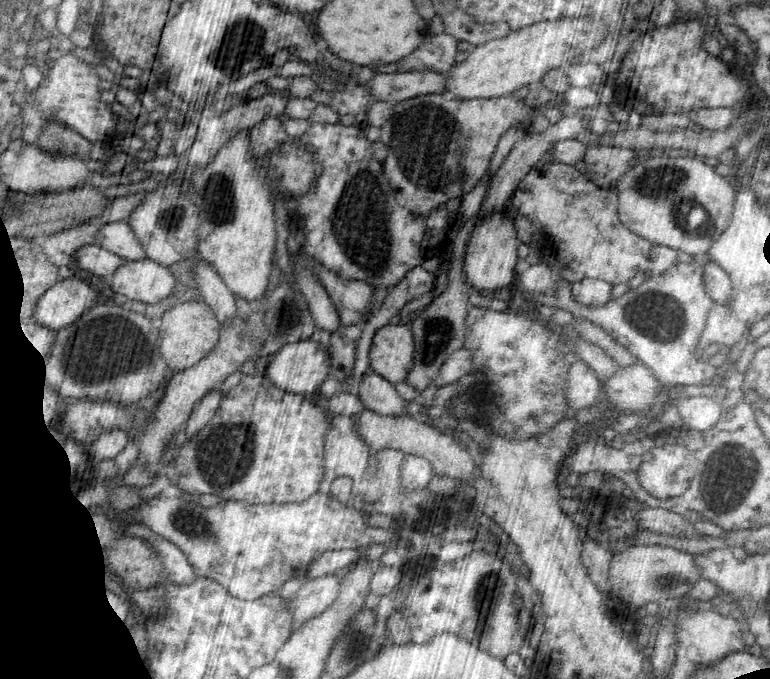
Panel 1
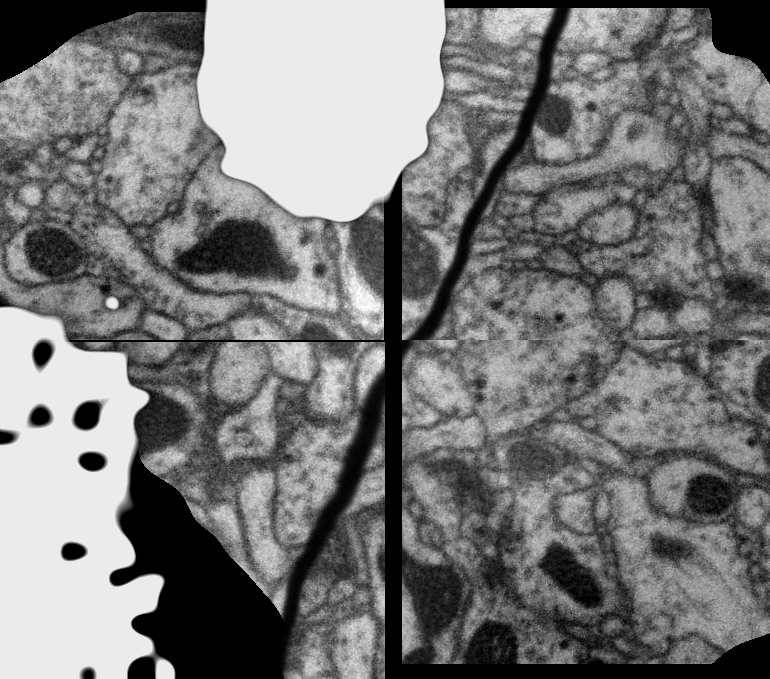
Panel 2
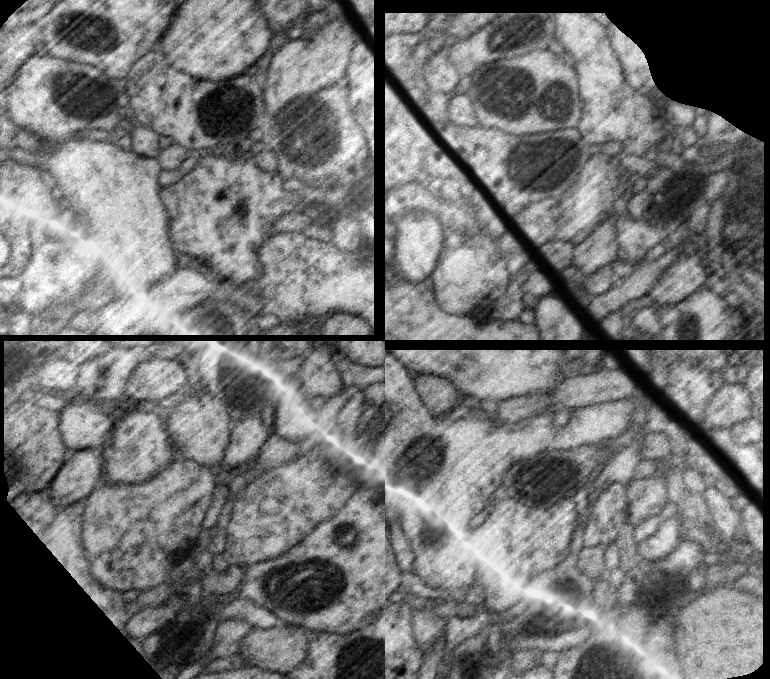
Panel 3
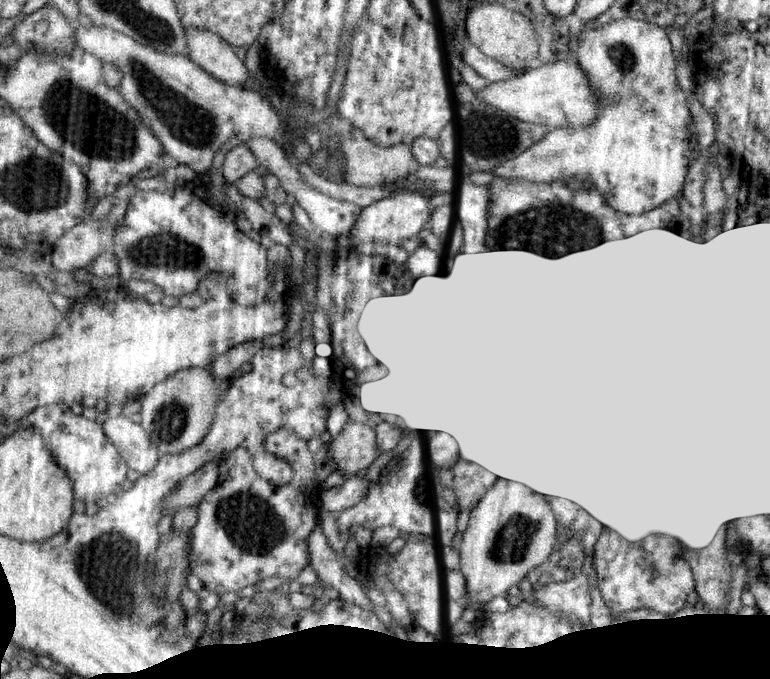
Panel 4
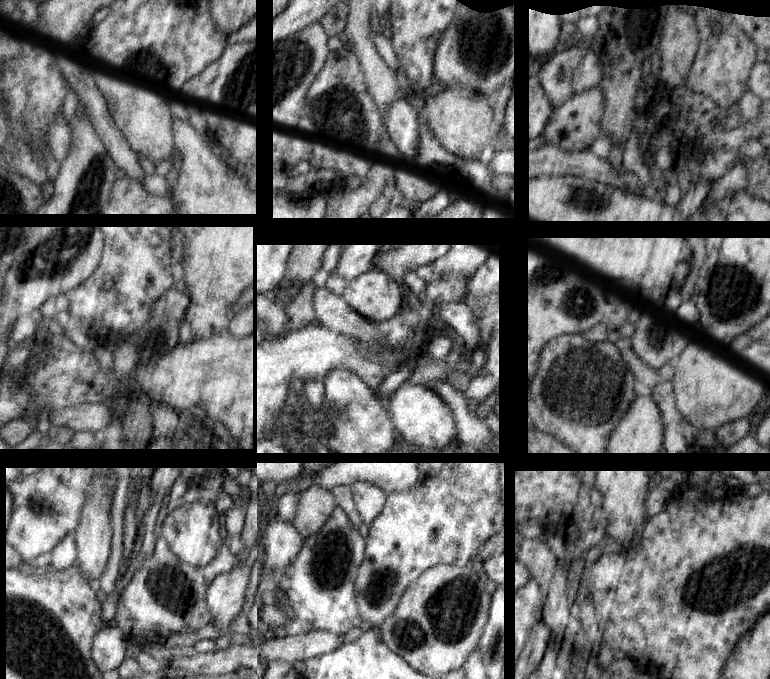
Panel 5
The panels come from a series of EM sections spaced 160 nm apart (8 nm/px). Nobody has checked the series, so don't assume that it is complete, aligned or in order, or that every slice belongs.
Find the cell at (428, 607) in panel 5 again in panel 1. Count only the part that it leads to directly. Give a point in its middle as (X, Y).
(680, 201)

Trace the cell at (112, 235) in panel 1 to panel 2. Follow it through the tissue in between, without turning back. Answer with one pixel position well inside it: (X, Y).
(172, 332)

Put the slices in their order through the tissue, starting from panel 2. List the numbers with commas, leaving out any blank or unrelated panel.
2, 4, 1, 5, 3

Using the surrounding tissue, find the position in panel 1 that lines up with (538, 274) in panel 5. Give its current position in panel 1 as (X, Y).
(338, 229)

